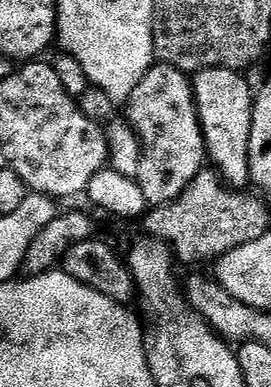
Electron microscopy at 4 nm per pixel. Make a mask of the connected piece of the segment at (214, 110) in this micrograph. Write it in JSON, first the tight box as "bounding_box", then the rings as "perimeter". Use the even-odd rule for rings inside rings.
{"bounding_box":[192,67,254,189],"perimeter":[[[212,67],[197,72],[192,79],[207,158],[220,178],[233,189],[247,188],[252,177],[248,153],[250,127],[253,125],[254,89],[244,77],[241,72]]]}

